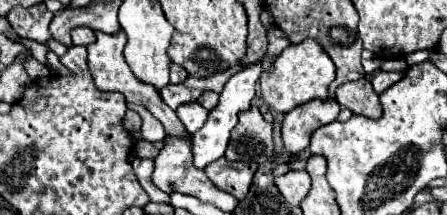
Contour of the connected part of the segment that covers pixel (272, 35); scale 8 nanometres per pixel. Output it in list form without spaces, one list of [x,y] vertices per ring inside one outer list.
[[[269,29],[269,51],[267,57],[277,57],[285,47],[289,47],[289,37],[281,29]]]

